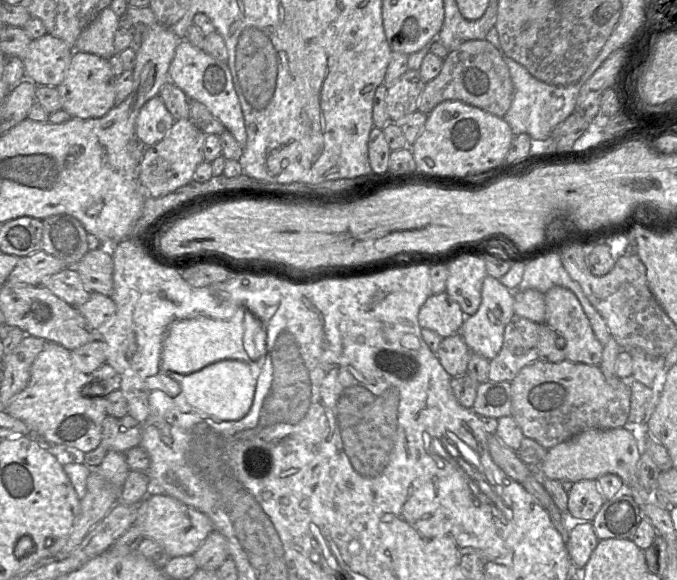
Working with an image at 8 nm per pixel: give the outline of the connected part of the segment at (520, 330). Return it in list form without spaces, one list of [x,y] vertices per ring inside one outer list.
[[[514,315],[507,324],[499,354],[490,361],[488,381],[512,382],[528,364],[539,359],[539,324]]]

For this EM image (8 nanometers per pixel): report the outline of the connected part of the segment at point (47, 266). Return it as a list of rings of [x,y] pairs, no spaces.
[[[40,249],[22,257],[6,281],[38,286],[46,277],[56,274],[63,268],[65,265],[60,259]]]

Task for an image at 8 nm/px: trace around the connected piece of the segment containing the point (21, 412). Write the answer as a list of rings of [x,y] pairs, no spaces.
[[[47,342],[43,350],[34,360],[30,379],[27,386],[3,409],[7,414],[23,421],[37,437],[47,443],[61,444],[75,447],[83,453],[90,452],[97,448],[102,438],[102,423],[107,416],[106,397],[85,397],[81,394],[81,388],[92,381],[91,373],[84,373],[78,370],[71,358],[71,351],[63,346]]]

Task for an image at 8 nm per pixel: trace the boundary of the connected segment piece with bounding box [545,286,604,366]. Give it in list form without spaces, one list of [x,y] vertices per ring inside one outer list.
[[[554,286],[545,293],[545,306],[545,323],[565,339],[566,360],[573,363],[599,366],[602,361],[604,346],[595,336],[577,296],[567,288]]]

